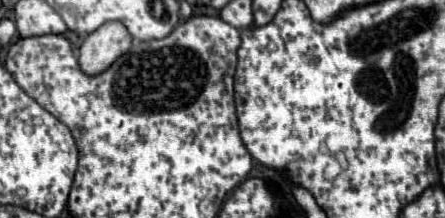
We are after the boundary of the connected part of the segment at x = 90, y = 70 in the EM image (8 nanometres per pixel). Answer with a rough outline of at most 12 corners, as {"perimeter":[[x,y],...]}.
{"perimeter":[[107,22],[79,48],[87,76],[105,72],[131,46],[123,24]]}

